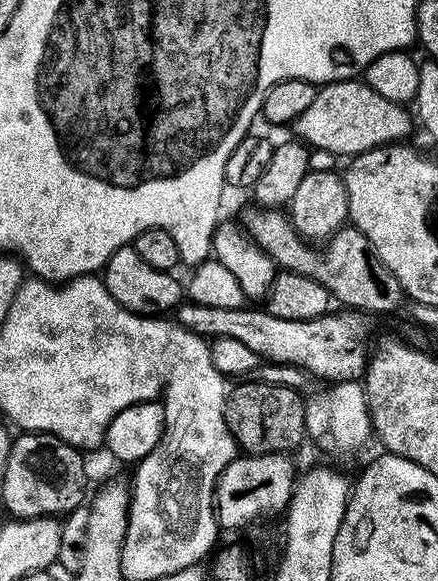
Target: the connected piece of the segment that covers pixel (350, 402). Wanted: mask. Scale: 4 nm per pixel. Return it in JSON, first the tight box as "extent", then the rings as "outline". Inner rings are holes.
{"extent":[304,381,373,455],"outline":[[[338,381],[304,396],[304,432],[319,442],[321,450],[331,455],[345,455],[359,448],[373,433],[370,409],[364,384],[358,381]]]}

